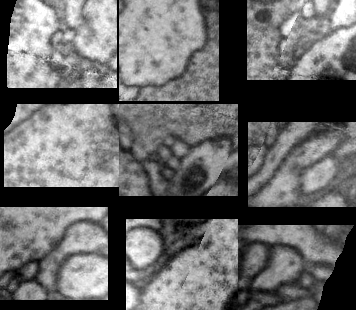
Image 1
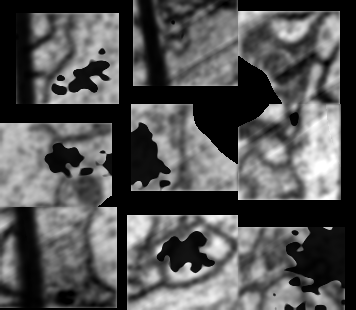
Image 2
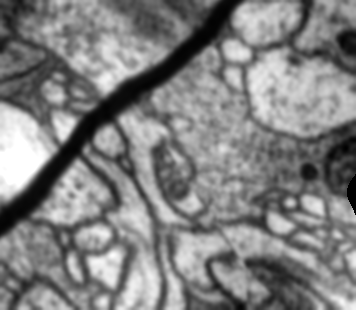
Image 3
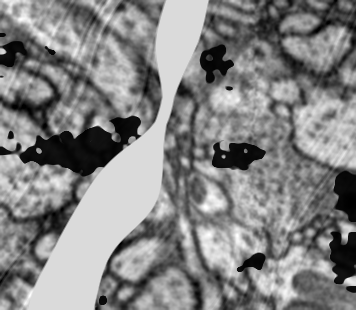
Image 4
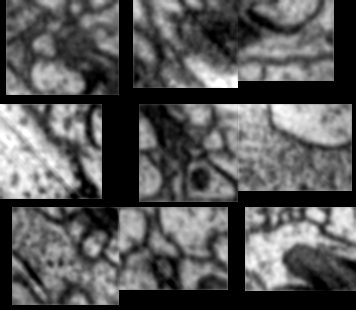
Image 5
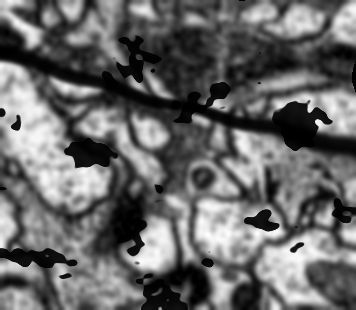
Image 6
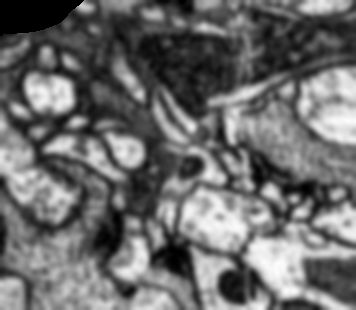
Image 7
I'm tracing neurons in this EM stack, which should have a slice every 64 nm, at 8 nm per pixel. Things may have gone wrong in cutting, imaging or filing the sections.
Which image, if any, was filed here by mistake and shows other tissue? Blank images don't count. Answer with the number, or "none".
none

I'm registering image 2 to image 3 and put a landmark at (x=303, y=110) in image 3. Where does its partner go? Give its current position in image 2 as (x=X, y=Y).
(x=2, y=179)

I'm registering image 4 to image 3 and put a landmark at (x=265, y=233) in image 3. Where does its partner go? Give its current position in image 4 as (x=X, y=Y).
(x=302, y=262)

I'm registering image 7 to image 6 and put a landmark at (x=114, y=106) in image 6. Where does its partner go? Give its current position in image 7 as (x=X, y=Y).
(x=88, y=125)

